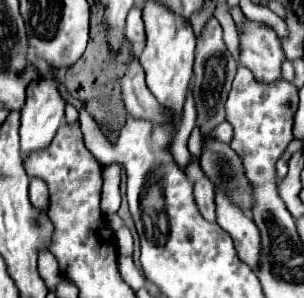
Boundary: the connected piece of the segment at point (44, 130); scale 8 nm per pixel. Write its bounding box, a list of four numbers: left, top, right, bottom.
[20,78,64,160]

